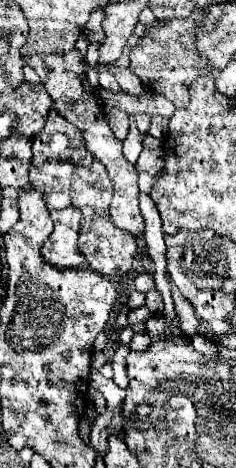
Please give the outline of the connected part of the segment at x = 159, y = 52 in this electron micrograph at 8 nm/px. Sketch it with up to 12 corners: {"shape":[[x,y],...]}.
{"shape":[[194,16],[148,26],[130,52],[142,84],[188,106],[192,78],[208,74]]}

